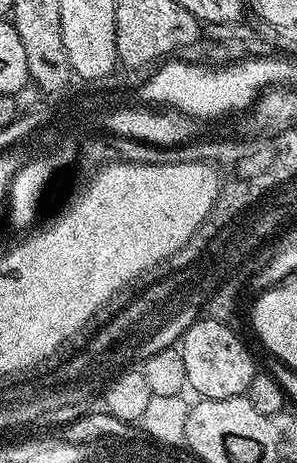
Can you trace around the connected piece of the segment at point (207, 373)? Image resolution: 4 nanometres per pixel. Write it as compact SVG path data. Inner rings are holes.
M200 318L189 326L178 341L182 362L186 362L187 387L193 388L197 397L221 400L245 395L251 379L257 374L258 365L252 361L248 348L222 321Z

